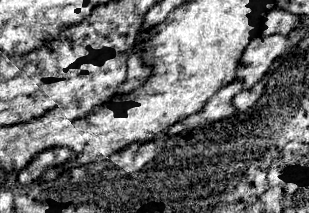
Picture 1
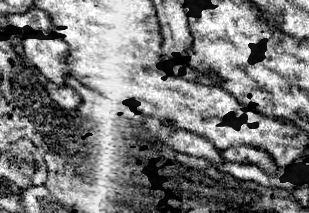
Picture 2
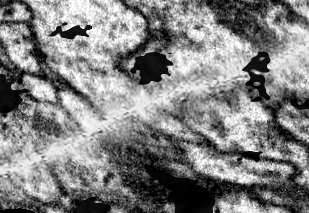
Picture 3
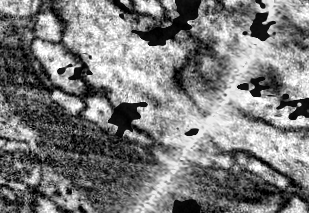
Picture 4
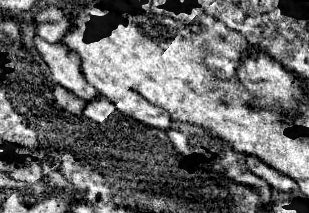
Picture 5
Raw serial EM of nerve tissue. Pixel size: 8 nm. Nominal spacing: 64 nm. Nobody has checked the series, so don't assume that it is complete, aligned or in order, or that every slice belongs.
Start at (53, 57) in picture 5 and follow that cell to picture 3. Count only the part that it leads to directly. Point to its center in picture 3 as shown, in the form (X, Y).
(19, 43)

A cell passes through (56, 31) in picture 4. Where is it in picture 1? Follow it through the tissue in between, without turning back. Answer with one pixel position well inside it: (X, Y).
(278, 21)

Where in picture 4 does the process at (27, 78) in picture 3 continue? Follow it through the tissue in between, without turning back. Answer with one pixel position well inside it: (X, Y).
(74, 105)

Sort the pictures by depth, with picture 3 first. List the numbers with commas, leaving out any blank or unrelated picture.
3, 2, 1, 4, 5

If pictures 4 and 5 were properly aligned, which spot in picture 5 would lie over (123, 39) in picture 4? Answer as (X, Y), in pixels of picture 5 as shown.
(118, 39)

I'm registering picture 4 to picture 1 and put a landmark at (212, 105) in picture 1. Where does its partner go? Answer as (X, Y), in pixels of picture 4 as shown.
(100, 108)

